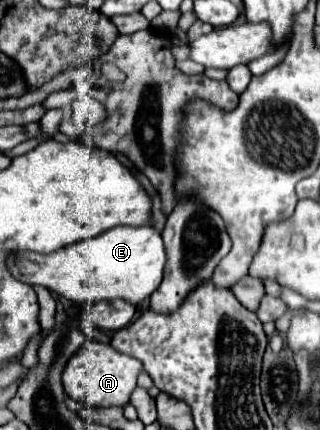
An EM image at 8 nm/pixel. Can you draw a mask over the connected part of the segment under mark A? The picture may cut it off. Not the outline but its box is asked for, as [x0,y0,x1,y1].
[62,341,142,407]

